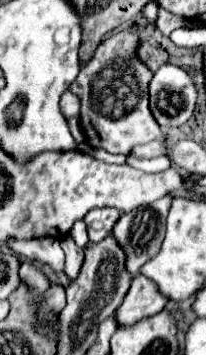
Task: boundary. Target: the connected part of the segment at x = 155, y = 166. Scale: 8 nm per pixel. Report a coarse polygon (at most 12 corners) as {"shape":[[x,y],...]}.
{"shape":[[133,154],[127,164],[143,172],[163,172],[169,168],[165,156],[143,160]]}

